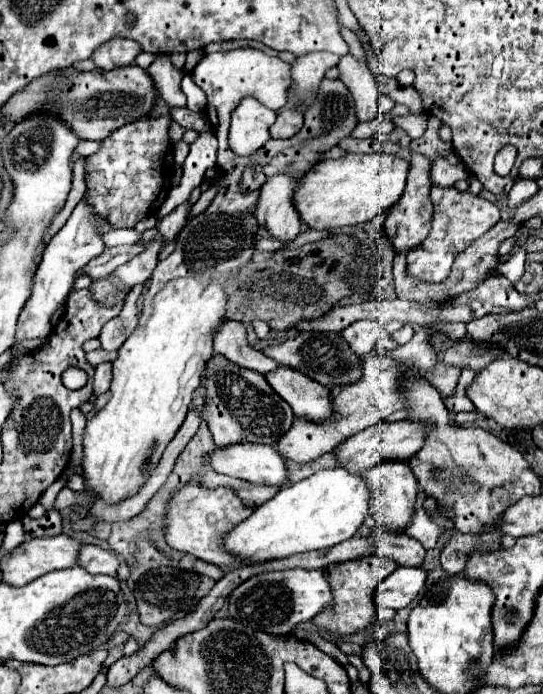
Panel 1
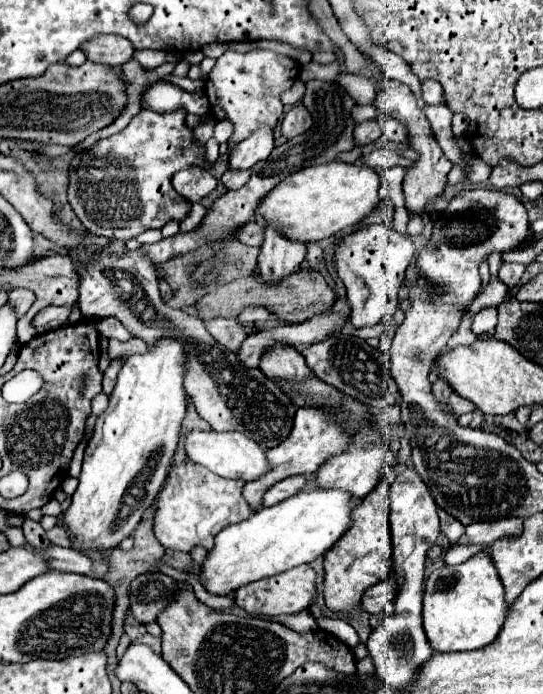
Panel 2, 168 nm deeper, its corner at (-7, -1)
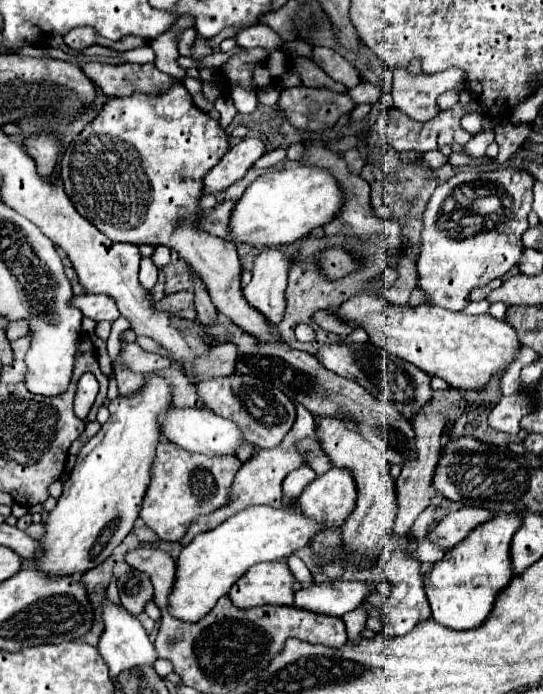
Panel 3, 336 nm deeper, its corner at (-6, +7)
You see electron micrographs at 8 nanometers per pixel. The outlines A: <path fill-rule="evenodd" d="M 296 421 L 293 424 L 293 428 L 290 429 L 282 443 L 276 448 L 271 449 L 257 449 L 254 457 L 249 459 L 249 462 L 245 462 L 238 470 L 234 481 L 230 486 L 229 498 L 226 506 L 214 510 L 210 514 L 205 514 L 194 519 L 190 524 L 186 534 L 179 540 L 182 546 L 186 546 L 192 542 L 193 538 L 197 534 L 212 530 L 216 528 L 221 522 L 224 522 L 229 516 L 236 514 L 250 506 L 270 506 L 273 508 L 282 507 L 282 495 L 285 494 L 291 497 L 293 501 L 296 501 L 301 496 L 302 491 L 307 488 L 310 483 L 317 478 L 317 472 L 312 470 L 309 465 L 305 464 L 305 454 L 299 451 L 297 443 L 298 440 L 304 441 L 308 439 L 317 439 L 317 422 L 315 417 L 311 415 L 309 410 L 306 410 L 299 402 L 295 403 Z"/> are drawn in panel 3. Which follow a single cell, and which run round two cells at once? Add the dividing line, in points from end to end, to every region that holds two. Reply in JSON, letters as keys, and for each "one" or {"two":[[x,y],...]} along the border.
{"A":{"two":[[304,464],[302,463],[294,469],[282,481],[283,493]]}}

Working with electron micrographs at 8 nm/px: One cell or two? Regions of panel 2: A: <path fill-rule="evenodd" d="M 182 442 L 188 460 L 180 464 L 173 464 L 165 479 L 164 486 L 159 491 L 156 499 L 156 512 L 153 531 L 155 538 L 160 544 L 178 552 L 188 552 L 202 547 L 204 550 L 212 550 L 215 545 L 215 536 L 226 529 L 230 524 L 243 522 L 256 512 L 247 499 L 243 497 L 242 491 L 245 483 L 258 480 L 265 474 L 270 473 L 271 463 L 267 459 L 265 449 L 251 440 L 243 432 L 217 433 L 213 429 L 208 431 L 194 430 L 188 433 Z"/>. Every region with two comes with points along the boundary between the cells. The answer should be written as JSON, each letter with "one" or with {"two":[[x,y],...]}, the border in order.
{"A":{"two":[[188,459],[204,465],[222,477],[239,478],[245,482]]}}

